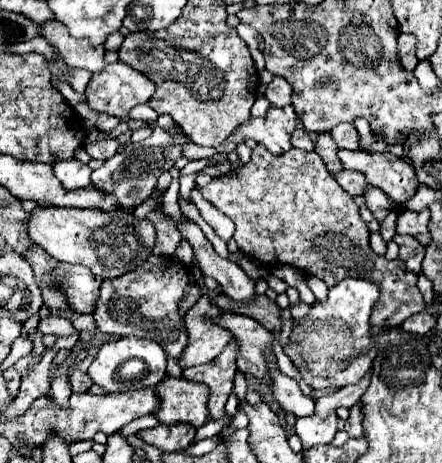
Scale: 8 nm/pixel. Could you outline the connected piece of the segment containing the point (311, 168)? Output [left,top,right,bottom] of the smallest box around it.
[200,146,426,326]

